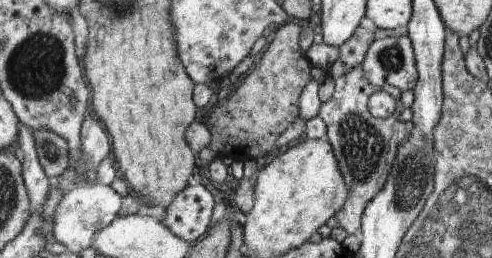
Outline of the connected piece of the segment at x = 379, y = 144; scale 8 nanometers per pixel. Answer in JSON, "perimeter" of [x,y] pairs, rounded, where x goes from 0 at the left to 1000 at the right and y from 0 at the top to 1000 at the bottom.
{"perimeter":[[[728,105],[724,132],[687,190],[689,221],[671,264],[681,295],[679,360],[671,388],[654,399],[650,450],[667,492],[667,539],[679,570],[697,678],[711,717],[711,767],[681,849],[707,907],[730,919],[736,895],[736,841],[754,775],[785,721],[799,655],[813,554],[831,539],[846,484],[837,465],[815,469],[819,399],[817,353],[793,337],[789,357],[807,384],[807,430],[787,461],[770,461],[750,430],[750,384],[766,345],[740,283],[744,213],[762,159],[762,116]]]}

